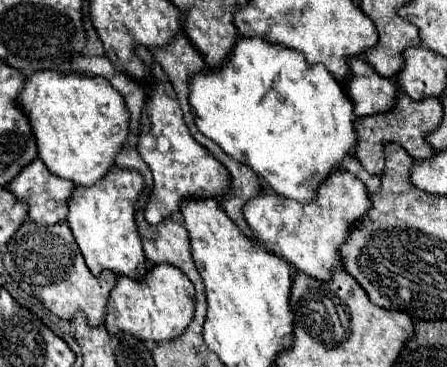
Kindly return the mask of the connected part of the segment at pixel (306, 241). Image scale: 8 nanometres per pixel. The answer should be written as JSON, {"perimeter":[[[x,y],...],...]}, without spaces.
{"perimeter":[[[339,168],[333,170],[333,174],[329,174],[329,178],[317,188],[317,198],[313,198],[313,202],[293,202],[271,188],[263,188],[257,198],[245,202],[243,216],[269,252],[285,258],[297,270],[313,278],[329,280],[333,268],[343,266],[337,246],[349,238],[349,226],[361,220],[369,206],[369,194],[363,182],[351,172]]]}

